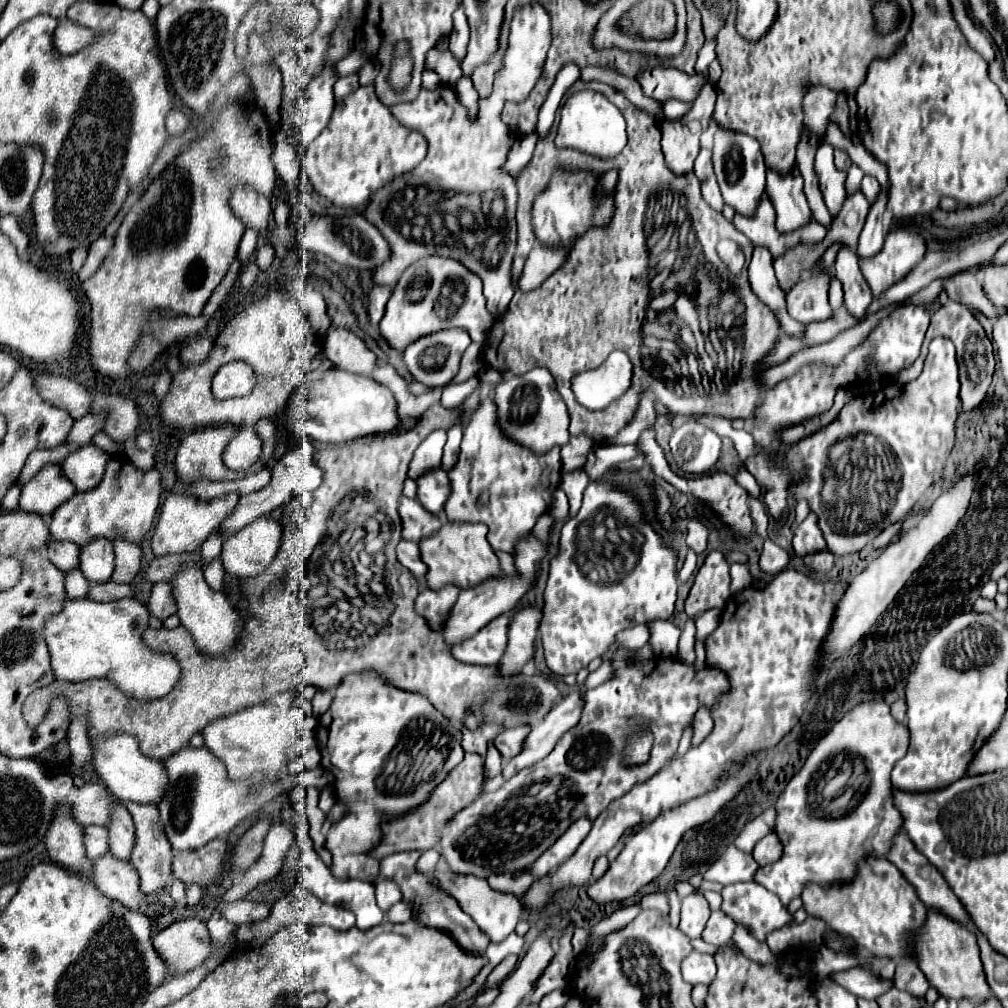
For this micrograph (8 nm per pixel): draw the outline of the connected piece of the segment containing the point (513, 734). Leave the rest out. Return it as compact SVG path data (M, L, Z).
M517 726L503 730L495 740L495 748L501 752L503 758L511 758L521 752L521 740L525 740L525 734L529 734L529 726Z

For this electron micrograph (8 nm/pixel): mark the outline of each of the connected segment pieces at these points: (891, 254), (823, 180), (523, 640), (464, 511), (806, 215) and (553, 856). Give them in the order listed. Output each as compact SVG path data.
M897 228L885 238L883 250L869 262L861 262L865 280L879 298L887 288L905 278L911 268L925 256L925 240L913 228Z
M819 140L817 156L815 156L815 172L819 178L819 186L825 198L825 204L831 206L833 218L837 218L847 194L845 194L845 176L834 165L834 148Z
M533 606L523 608L513 616L509 630L509 646L505 656L501 658L503 674L521 672L521 668L533 658L539 622L541 622L541 612Z
M487 398L465 424L459 460L449 470L449 478L453 492L445 504L447 520L483 522L489 528L491 546L513 552L515 544L533 530L537 518L549 512L553 492L561 480L561 456L557 446L549 454L535 456L513 440L505 440L497 428L497 408Z
M799 170L785 174L785 178L779 174L767 174L767 196L777 212L777 232L795 232L813 220Z
M579 818L545 854L541 854L541 858L537 858L537 862L533 862L533 866L529 866L529 870L535 874L535 878L555 870L561 862L565 862L569 856L573 856L575 850L579 848L579 844L589 834L589 830L591 830L591 822L587 818Z

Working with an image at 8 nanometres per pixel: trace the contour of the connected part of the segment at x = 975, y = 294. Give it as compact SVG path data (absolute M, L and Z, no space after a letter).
M957 272L945 278L945 292L949 296L949 300L953 302L961 302L965 306L969 306L971 310L979 310L985 318L989 318L991 322L995 322L1001 314L1001 310L987 298L985 290L981 288L983 278L979 274L971 274L971 272Z

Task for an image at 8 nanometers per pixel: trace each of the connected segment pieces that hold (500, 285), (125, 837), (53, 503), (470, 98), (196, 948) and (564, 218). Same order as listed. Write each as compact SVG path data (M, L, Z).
M505 252L501 256L499 268L485 266L479 258L469 258L469 256L463 256L461 262L483 280L483 296L487 300L487 310L491 314L503 314L513 298L513 286L509 282L513 252Z
M117 802L117 806L113 808L113 818L111 818L107 830L109 830L111 854L117 860L129 862L131 850L135 844L135 824L133 824L131 814L127 812L127 808L121 802Z
M49 464L21 488L19 508L23 512L51 516L53 510L67 502L75 492L73 482L61 474L61 466Z
M463 76L463 78L457 82L455 92L457 92L457 100L467 108L469 120L475 122L475 120L477 120L477 112L479 112L479 94L477 94L477 90L473 88L471 78Z
M197 918L179 920L167 926L155 936L153 944L169 962L169 978L179 972L193 970L215 950L207 926Z
M557 170L557 174L553 174L549 188L537 196L533 206L533 228L543 244L573 244L579 234L589 230L591 226L605 226L605 222L609 222L609 214L613 214L613 196L597 206L597 202L593 200L597 180L599 176L589 172Z

